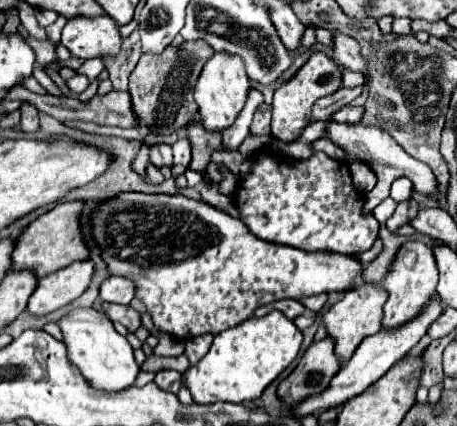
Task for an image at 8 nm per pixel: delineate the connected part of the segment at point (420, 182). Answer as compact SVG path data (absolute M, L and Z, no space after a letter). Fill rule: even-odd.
M328 122L328 138L346 152L348 162L364 162L364 164L368 164L368 166L372 168L372 172L378 176L378 184L374 186L372 192L366 194L366 202L364 202L366 210L372 210L372 208L378 206L384 198L388 198L390 184L392 184L396 178L402 178L402 176L406 176L408 180L412 180L414 188L416 188L420 194L424 194L424 196L438 192L438 184L436 184L436 178L432 176L432 170L430 170L424 162L418 162L418 160L414 160L412 156L408 156L408 154L392 140L392 136L388 136L388 132L384 132L382 128L362 126L362 124Z

